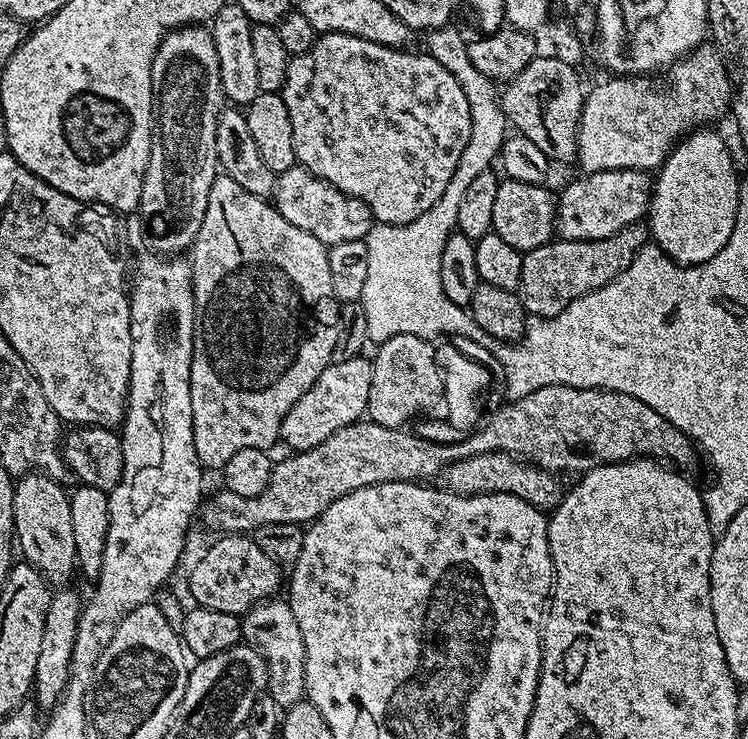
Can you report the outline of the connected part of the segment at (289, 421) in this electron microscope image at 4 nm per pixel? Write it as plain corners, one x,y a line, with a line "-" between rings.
364,354
354,356
348,361
338,361
329,364
326,370
322,370
322,374
318,374
314,386
310,386
310,390
306,390
306,394
302,394
302,398
298,398
298,402
294,402
294,406
290,406
286,418
282,418
280,440
283,443
288,443
292,452
305,452
314,446
318,446
326,438
330,438
330,434
342,430
342,426
356,423
368,410
371,377
372,362

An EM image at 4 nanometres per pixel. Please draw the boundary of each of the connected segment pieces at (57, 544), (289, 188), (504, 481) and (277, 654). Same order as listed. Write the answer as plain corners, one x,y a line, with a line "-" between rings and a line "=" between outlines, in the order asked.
39,470
29,471
15,481
12,497
14,498
14,526
12,527
15,539
18,541
20,552
27,563
33,564
40,572
44,573
44,579
52,586
64,586
69,583
72,571
77,571
76,547
74,546
74,530
70,519
69,493
64,492
65,485
59,480
52,480
=
297,166
279,173
275,180
276,189
273,190
272,196
270,192
270,200
278,214
282,214
286,222
298,226
298,230
314,234
314,238
318,238
318,242
325,246
362,240
373,226
372,211
366,206
366,202
347,196
310,170
=
487,452
474,454
470,458
462,458
449,464
438,477
439,483
454,494
477,496
478,494
514,494
526,502
530,502
541,510
551,510
562,499
562,487
555,475
537,464
530,464
518,456
508,452
=
273,598
255,604
244,613
242,624
247,629
247,643
251,644
266,662
267,695
272,696
274,702
278,702
281,710
286,710
297,704
299,700
305,699
306,646
302,638
302,630
298,630
298,622
294,619
294,610
290,610
287,599

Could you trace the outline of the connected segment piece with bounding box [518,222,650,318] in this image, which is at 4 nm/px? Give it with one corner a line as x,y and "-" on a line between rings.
637,222
610,234
610,238
597,240
562,240
553,238
547,244
522,255
522,278
518,295
524,303
524,311
529,317
543,318
557,316
578,298
588,292
606,286
630,262
637,252
649,243
650,232
643,223

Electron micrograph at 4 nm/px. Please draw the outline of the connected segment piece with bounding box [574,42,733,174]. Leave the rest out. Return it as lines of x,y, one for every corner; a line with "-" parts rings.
705,42
703,44
700,45
700,47
698,48
694,48
692,49
691,53
687,56
682,56
680,57
679,60
676,61
675,64
671,65
671,67
669,67
667,69
666,75
668,75
668,88
656,88
656,84
653,79
653,77
651,75
648,74
641,74
639,76
625,76
623,74
617,75
615,78
608,78
608,79
612,79
612,80
608,80
605,82
605,84
600,84
597,86
596,89
591,91
589,91
587,93
587,95
585,95
584,98
584,109
582,110
582,114
580,115
580,125
578,126
578,142
576,143
576,154
574,157
575,163
580,163
580,168
581,168
581,173
587,174
589,172
601,172
602,170
622,170
623,168
643,168
645,170
656,170
659,169
660,165
664,163
664,159
665,157
668,156
669,152
672,151
673,148
676,147
678,141
687,136
689,132
693,131
693,130
700,130
703,129
705,126
708,125
703,125
703,124
708,124
711,122
711,120
716,120
719,118
720,115
725,113
727,113
729,111
730,105
732,103
732,80
730,79
730,77
728,76
728,70
727,68
725,68
724,66
724,62
723,60
720,59
719,55
714,54
714,48
713,45
711,43

